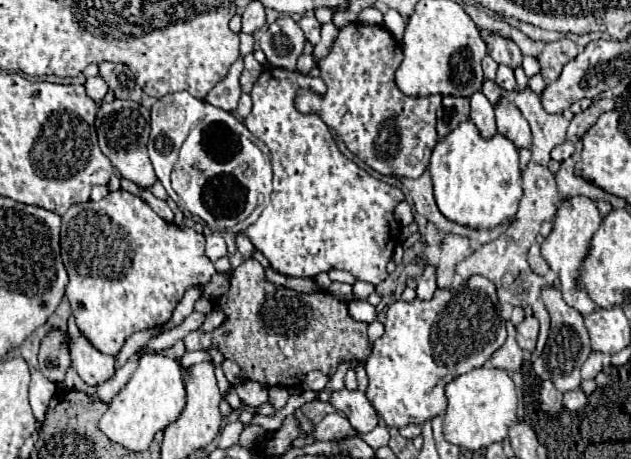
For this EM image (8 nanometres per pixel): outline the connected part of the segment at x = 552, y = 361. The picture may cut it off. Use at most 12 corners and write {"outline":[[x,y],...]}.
{"outline":[[553,285],[541,291],[551,317],[539,379],[573,389],[591,353],[583,315]]}

